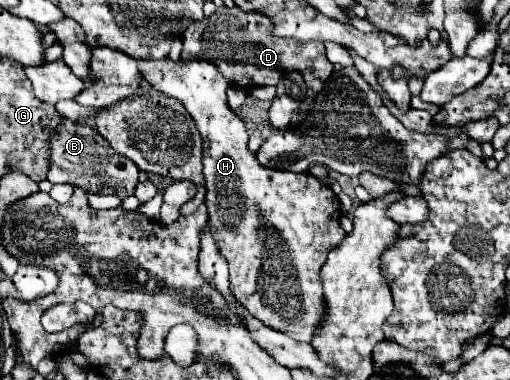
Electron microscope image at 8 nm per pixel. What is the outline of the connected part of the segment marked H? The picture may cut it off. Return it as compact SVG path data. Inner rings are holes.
M163 57L159 61L149 61L149 59L139 59L137 61L139 67L141 67L141 75L143 79L147 79L153 89L173 97L173 99L179 99L185 109L189 111L189 115L193 117L195 125L197 125L197 131L201 133L201 139L203 139L203 175L205 175L205 189L207 190L205 197L205 205L207 205L209 221L211 231L213 231L213 239L217 239L217 247L221 251L221 255L227 259L227 265L229 265L229 289L233 289L233 295L239 299L239 303L255 317L259 319L261 323L265 323L267 327L275 329L275 331L281 331L281 333L287 333L291 339L295 341L305 341L305 343L311 343L313 335L315 335L315 325L323 319L323 313L325 313L325 303L323 303L323 287L321 287L321 281L319 281L319 269L323 267L325 259L327 259L327 253L337 247L343 239L345 239L345 231L343 227L339 225L339 219L341 219L341 209L339 209L339 199L335 197L335 193L329 189L329 185L321 183L319 179L315 179L313 175L309 173L291 173L291 171L275 171L275 169L267 169L267 167L261 167L261 163L257 161L255 153L249 151L247 147L247 129L245 129L245 123L243 119L229 107L227 103L227 87L229 83L225 83L225 79L221 79L221 73L217 71L217 67L213 67L213 63L205 63L205 59L179 59L179 61L171 61L169 57Z

